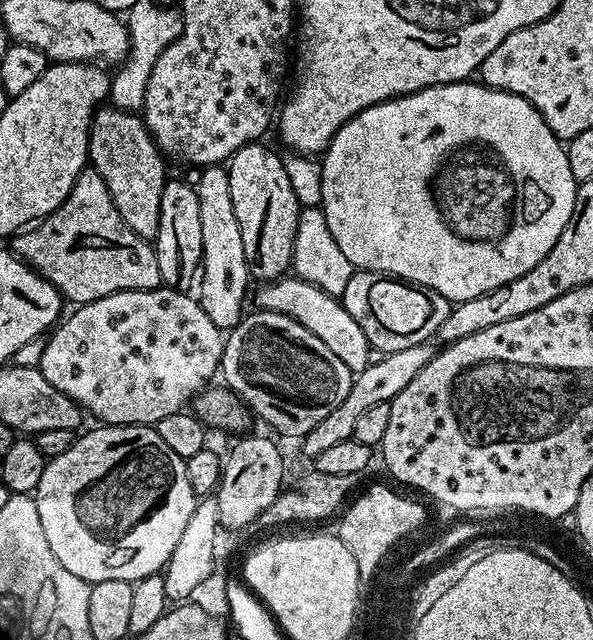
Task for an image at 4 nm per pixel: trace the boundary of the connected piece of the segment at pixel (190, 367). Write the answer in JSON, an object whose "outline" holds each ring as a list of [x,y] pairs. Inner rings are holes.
{"outline":[[[163,285],[149,291],[119,291],[89,303],[81,303],[73,311],[76,312],[68,320],[65,318],[47,336],[39,369],[46,377],[46,381],[50,381],[50,385],[54,385],[54,389],[66,393],[66,397],[70,397],[73,401],[80,404],[81,408],[91,418],[93,415],[96,421],[99,421],[101,424],[155,425],[158,421],[162,421],[162,417],[170,417],[170,413],[178,413],[185,410],[189,400],[213,382],[212,374],[217,374],[220,371],[220,358],[224,352],[225,341],[222,328],[214,325],[214,321],[210,321],[210,317],[206,317],[206,309],[202,309],[199,298],[193,297],[187,291],[176,291],[172,287],[165,287]]]}

